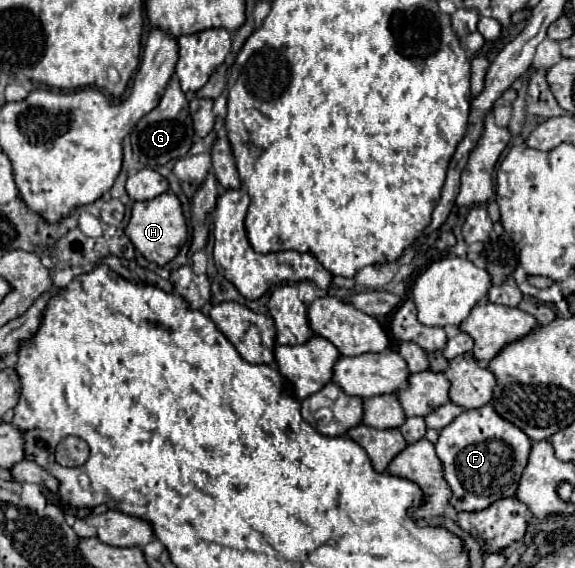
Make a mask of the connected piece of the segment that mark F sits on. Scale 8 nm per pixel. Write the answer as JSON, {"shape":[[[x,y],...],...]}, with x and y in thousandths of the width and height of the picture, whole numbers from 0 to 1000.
{"shape":[[[852,710],[797,731],[765,759],[758,780],[758,801],[772,815],[772,843],[786,857],[783,889],[793,900],[838,900],[866,879],[894,875],[922,790],[922,769],[877,734],[866,734]]]}

